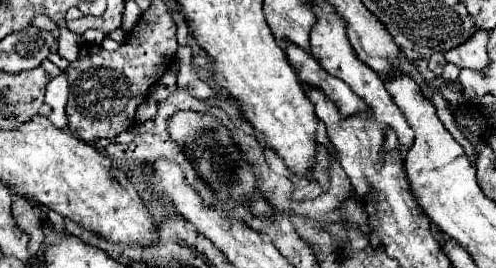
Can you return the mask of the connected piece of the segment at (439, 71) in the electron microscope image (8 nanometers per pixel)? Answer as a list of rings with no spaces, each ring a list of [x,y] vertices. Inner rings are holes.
[[[433,53],[431,55],[431,59],[429,59],[429,69],[439,77],[439,79],[443,79],[443,67],[445,67],[445,57],[443,57],[443,53]]]

